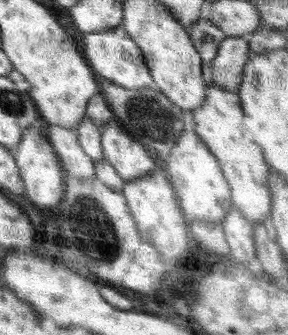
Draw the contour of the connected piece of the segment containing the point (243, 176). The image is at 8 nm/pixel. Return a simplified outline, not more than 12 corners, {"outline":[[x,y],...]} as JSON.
{"outline":[[207,82],[194,131],[216,156],[233,207],[272,211],[272,169],[239,96]]}

